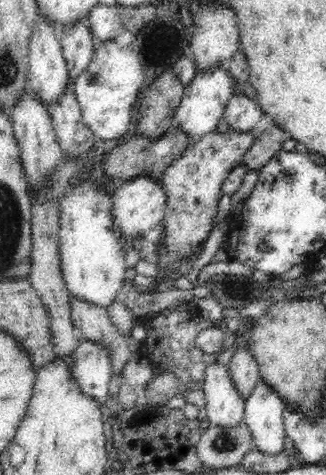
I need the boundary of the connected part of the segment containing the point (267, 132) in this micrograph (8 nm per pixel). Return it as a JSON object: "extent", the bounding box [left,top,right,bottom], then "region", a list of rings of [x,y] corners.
{"extent":[241,122,289,171],"region":[[[272,122],[259,136],[255,137],[254,144],[245,152],[241,163],[247,166],[249,171],[261,169],[271,157],[281,151],[283,141],[289,138],[283,128]]]}

